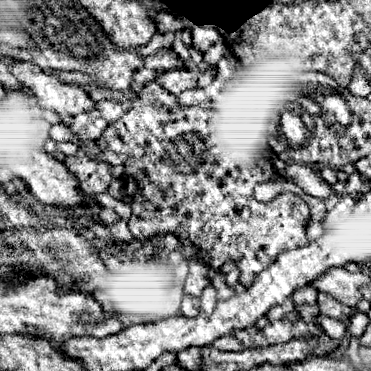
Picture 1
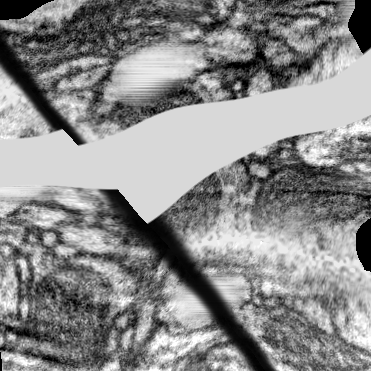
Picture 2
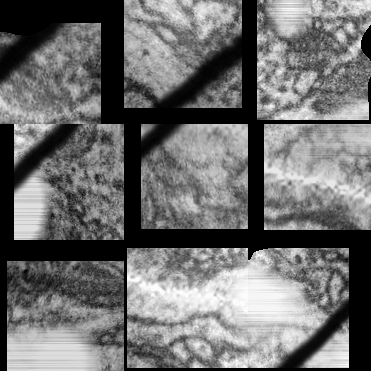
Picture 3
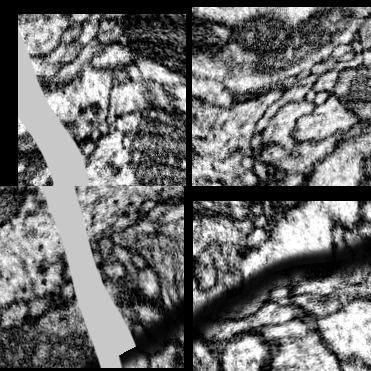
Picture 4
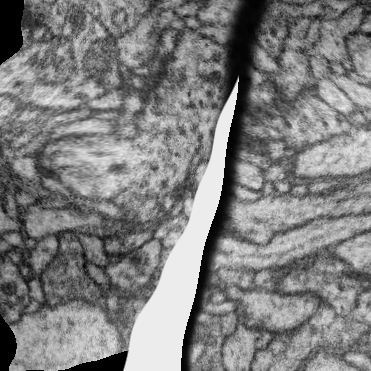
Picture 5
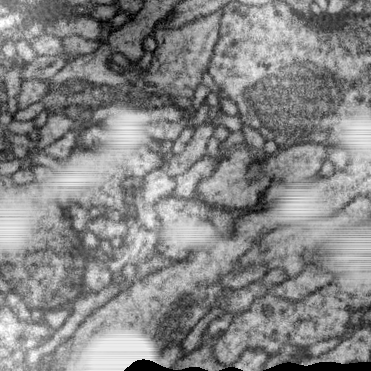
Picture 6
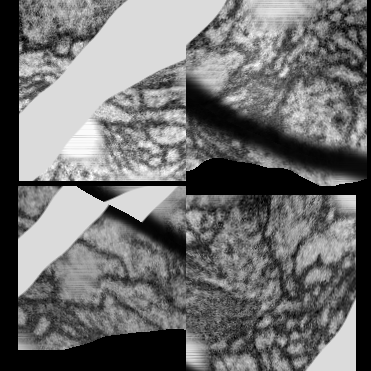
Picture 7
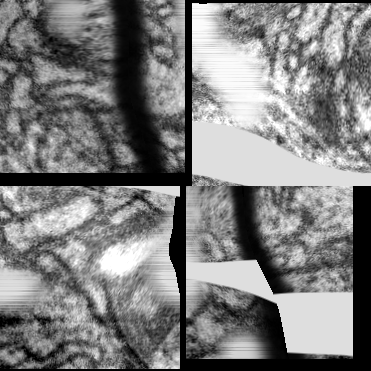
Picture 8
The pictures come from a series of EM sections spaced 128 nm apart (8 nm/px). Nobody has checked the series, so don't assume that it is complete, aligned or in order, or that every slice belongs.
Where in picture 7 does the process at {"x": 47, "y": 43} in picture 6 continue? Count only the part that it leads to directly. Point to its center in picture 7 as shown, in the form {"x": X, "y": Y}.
{"x": 157, "y": 98}

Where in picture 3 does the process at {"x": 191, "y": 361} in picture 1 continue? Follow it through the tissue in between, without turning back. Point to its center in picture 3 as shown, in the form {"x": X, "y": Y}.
{"x": 201, "y": 348}

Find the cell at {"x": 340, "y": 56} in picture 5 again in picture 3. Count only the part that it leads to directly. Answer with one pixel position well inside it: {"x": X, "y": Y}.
{"x": 92, "y": 153}

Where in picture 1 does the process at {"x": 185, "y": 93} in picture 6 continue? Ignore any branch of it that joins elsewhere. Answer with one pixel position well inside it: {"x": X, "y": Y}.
{"x": 126, "y": 22}

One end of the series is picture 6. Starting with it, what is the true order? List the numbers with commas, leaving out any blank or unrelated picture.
6, 7, 8, 5, 1, 3, 4, 2

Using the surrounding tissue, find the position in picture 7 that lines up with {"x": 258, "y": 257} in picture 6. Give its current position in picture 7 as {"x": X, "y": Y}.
{"x": 126, "y": 235}

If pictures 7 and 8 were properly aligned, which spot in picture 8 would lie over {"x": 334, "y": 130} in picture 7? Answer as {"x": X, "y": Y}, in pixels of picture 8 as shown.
{"x": 52, "y": 158}

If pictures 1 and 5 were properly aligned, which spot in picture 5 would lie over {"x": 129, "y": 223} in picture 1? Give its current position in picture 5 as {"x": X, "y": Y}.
{"x": 268, "y": 177}

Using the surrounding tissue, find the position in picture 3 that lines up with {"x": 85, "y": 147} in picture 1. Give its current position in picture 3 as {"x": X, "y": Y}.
{"x": 232, "y": 22}

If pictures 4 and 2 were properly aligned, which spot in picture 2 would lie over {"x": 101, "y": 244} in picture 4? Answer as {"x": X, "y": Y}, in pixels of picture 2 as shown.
{"x": 248, "y": 277}

